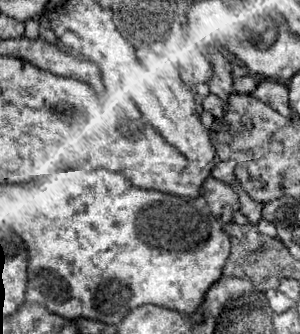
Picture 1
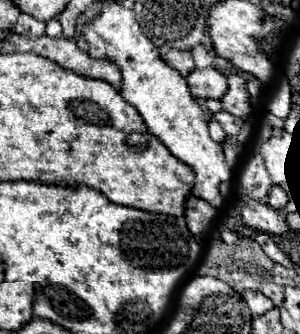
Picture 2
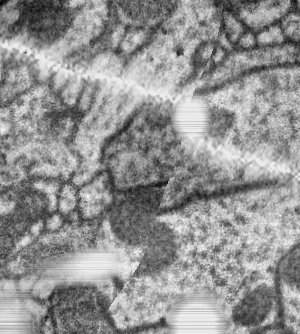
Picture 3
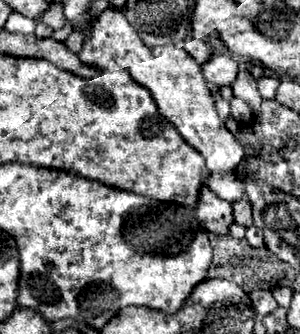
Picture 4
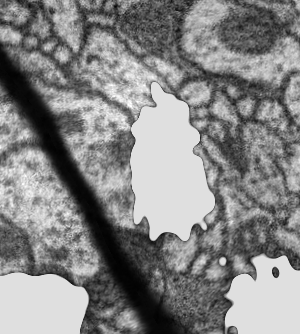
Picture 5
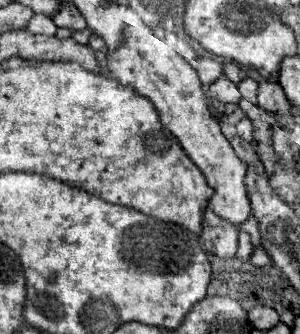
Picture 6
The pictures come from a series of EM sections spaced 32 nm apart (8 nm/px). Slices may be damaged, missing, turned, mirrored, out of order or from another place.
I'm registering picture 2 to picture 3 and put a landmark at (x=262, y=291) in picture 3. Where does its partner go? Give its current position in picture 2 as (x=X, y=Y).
(x=55, y=286)

